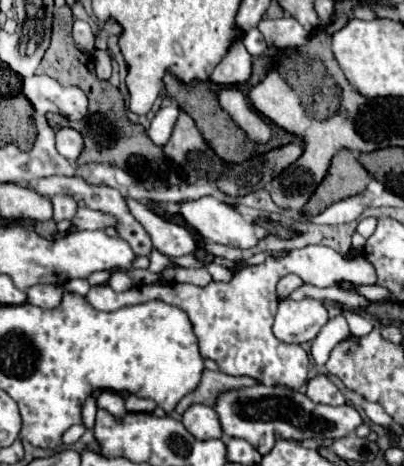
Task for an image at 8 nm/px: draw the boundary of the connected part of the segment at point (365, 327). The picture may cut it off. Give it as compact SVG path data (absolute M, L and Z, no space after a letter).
M345 313L345 319L351 333L353 335L367 335L371 331L371 327L376 327L378 323L371 321L370 319L361 315L353 315L353 313Z

